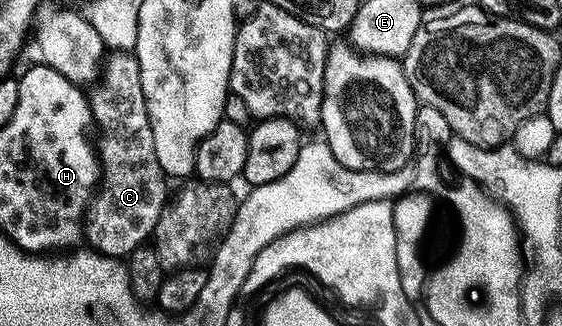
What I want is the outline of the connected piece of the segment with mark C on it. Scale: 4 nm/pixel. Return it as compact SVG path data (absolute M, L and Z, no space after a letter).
M109 53L102 62L102 73L92 88L90 105L92 122L95 129L96 126L100 129L98 161L102 177L98 182L100 191L90 203L91 213L96 213L96 219L92 226L90 222L83 227L82 234L86 242L88 238L87 245L96 253L123 259L153 237L170 198L169 183L158 164L158 156L154 156L154 136L148 123L142 72L135 53Z

